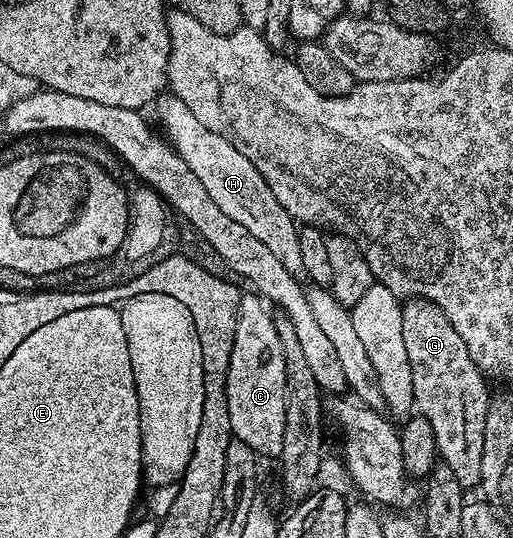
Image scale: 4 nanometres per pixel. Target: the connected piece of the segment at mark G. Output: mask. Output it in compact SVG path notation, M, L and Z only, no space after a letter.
M426 299L407 300L402 316L415 408L432 425L439 456L452 469L462 488L475 488L482 479L484 425L492 402L486 377L472 361L463 337L435 303Z

